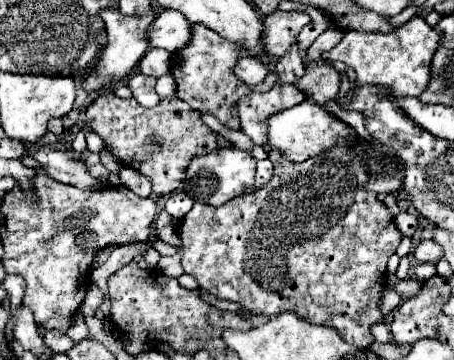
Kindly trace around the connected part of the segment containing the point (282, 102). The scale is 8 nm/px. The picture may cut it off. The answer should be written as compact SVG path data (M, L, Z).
M275 85L267 93L251 91L251 95L243 97L239 101L239 117L241 117L241 131L253 139L257 145L267 145L267 119L279 111L285 111L289 107L295 107L305 101L305 93L301 93L297 87L285 87L281 89Z

